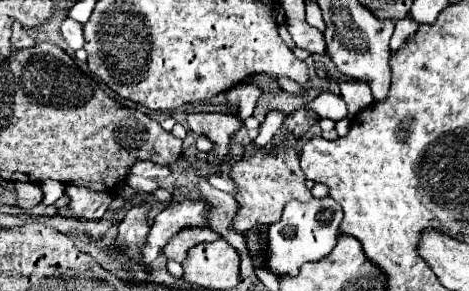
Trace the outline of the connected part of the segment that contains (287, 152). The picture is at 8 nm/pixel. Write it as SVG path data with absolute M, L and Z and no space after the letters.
M285 135L279 149L273 149L271 153L265 153L265 149L257 149L253 155L249 153L251 145L245 145L245 157L243 161L231 165L231 181L237 185L237 201L241 205L237 217L235 217L235 229L239 233L245 233L247 229L255 225L271 225L279 219L283 213L283 207L287 201L309 201L311 191L305 187L305 175L299 167L299 155L297 155L297 143L299 139L295 135Z

